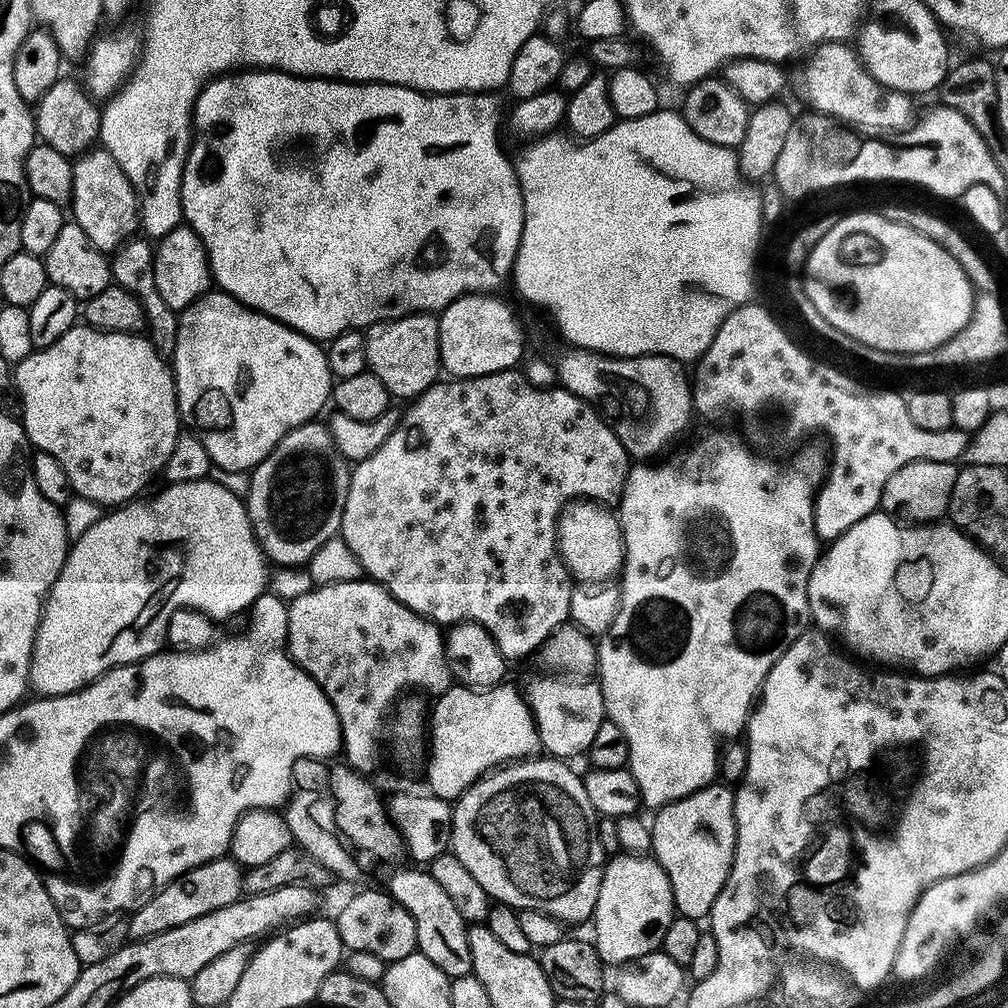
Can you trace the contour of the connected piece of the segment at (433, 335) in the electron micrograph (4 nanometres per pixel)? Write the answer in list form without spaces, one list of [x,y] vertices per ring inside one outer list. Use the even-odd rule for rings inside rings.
[[[415,312],[409,316],[399,316],[396,320],[378,320],[364,332],[367,371],[382,378],[382,386],[386,386],[389,397],[401,396],[404,402],[411,402],[441,379],[442,369],[440,367],[440,351],[438,350],[439,329],[440,321],[433,313]]]

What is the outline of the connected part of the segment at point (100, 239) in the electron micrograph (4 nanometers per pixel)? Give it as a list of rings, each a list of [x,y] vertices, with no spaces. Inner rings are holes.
[[[102,146],[93,147],[75,157],[72,165],[72,199],[70,216],[75,224],[82,226],[86,238],[105,254],[111,254],[133,235],[138,228],[136,191],[126,178],[122,166]]]

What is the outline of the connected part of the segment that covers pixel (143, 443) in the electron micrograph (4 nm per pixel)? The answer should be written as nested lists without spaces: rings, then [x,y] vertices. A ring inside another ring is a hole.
[[[73,326],[66,334],[62,334],[62,338],[58,338],[58,342],[33,350],[29,356],[22,358],[20,364],[15,365],[14,391],[18,397],[18,412],[22,417],[29,445],[33,449],[50,454],[50,458],[58,458],[62,470],[66,470],[66,478],[70,478],[73,493],[82,498],[90,498],[90,502],[101,506],[123,506],[135,501],[143,493],[140,491],[155,476],[159,477],[163,473],[166,462],[174,450],[174,442],[178,442],[178,438],[182,435],[180,410],[176,406],[176,378],[173,369],[165,357],[156,353],[152,341],[140,334],[100,332],[97,328]]]

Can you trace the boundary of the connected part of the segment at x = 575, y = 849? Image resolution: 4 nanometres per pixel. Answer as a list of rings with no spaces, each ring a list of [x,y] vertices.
[[[540,754],[535,758],[509,762],[499,768],[492,769],[487,776],[475,780],[460,795],[460,799],[455,801],[452,808],[450,851],[452,855],[458,858],[458,862],[462,862],[462,866],[466,866],[466,870],[470,870],[471,876],[481,884],[482,890],[486,890],[486,894],[497,905],[508,905],[515,910],[532,909],[544,912],[569,926],[569,924],[580,924],[583,920],[591,921],[593,919],[596,903],[598,902],[598,890],[602,886],[606,854],[602,850],[602,842],[598,842],[598,826],[596,825],[598,813],[594,806],[591,805],[589,795],[586,794],[586,786],[581,773],[576,773],[568,764],[571,763],[560,758],[553,758],[547,754]]]

